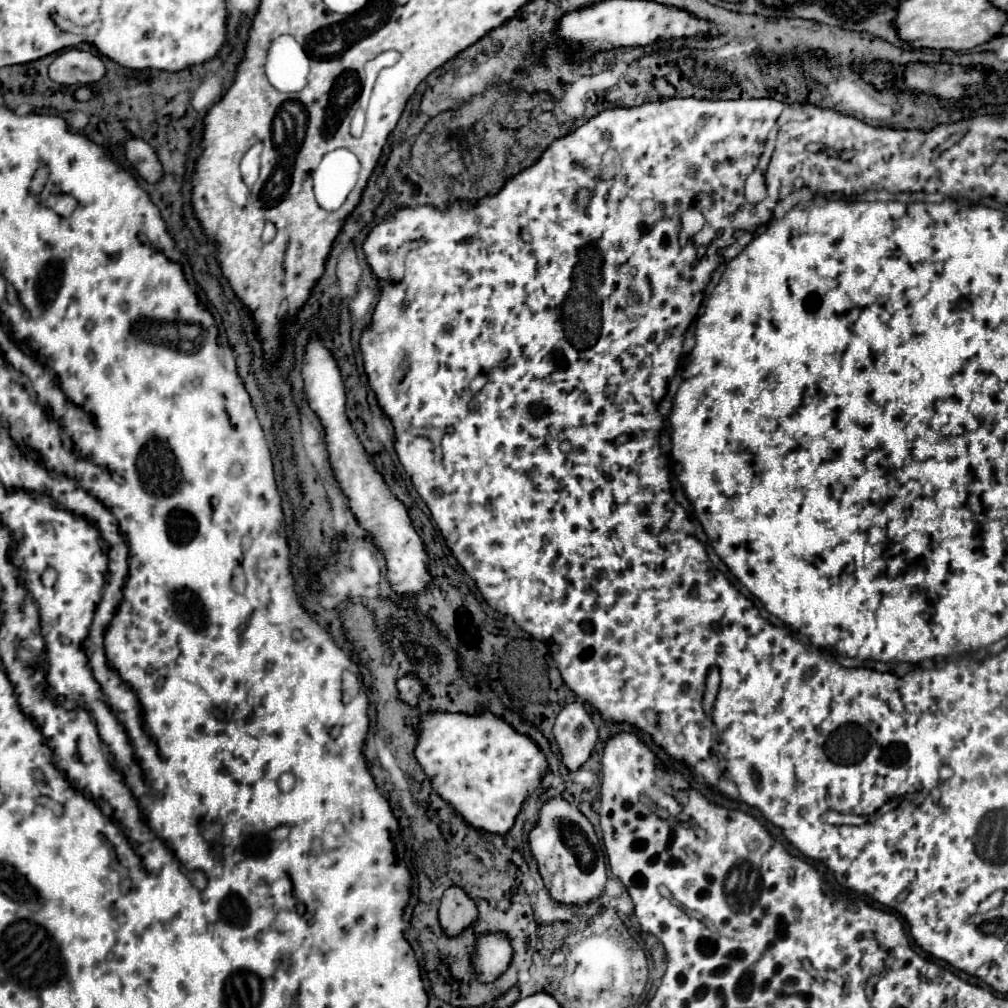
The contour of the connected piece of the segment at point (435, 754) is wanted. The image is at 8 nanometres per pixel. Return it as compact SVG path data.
M491 710L479 714L425 712L413 724L417 732L415 758L441 794L471 828L503 836L515 824L523 800L529 798L547 772L547 758L529 736L517 732Z

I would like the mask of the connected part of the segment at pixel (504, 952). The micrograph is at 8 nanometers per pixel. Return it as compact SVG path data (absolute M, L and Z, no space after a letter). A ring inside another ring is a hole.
M503 932L483 934L473 944L473 970L479 982L497 980L513 960L513 946Z

